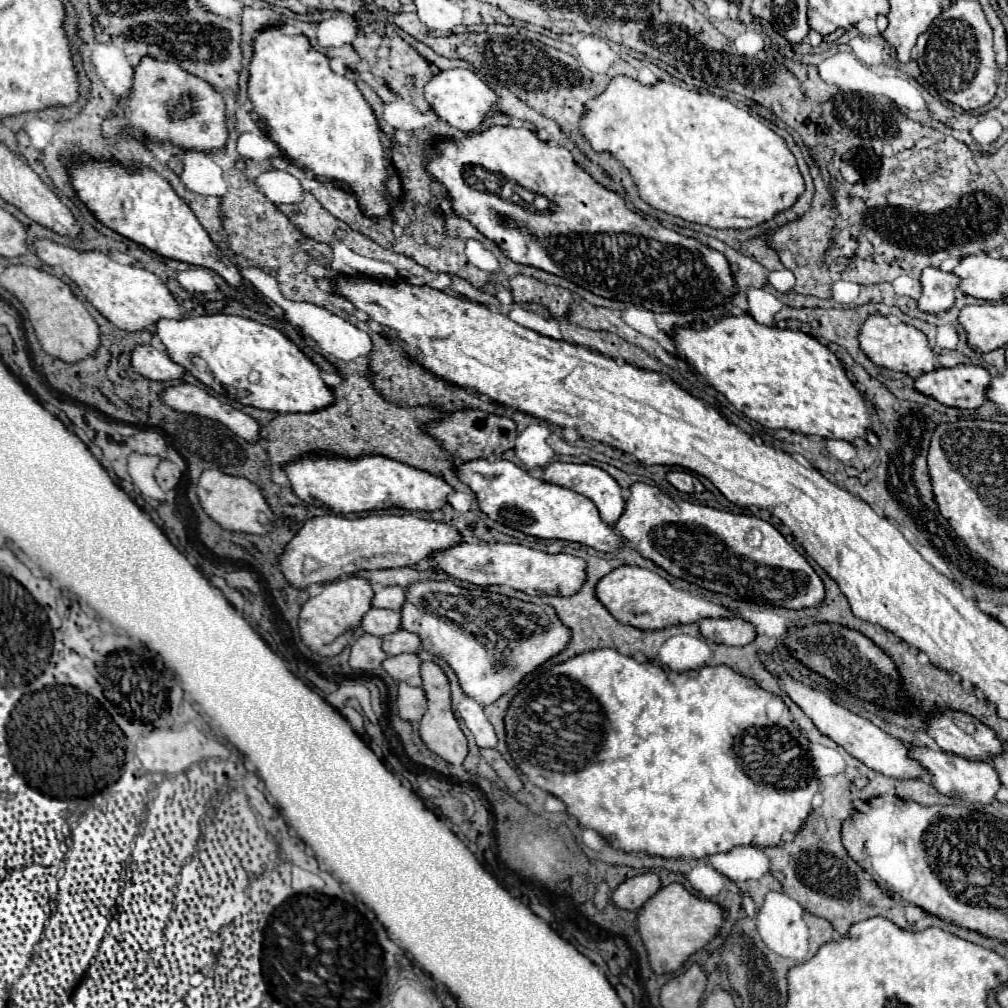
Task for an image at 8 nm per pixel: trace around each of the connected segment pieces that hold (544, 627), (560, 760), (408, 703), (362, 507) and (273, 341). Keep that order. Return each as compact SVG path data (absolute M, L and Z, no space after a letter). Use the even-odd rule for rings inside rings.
M428 580L428 582L416 582L412 586L406 588L406 594L408 594L408 600L406 604L402 606L400 614L402 614L402 628L404 630L410 630L410 632L416 632L420 638L422 638L422 648L438 658L444 658L448 662L450 668L454 668L458 680L460 680L460 686L462 690L474 698L476 702L480 704L494 704L500 696L504 696L508 690L512 690L524 676L528 676L530 672L534 672L538 666L542 666L546 660L550 660L552 656L560 654L566 646L568 646L568 628L564 628L564 624L560 624L560 618L556 616L556 612L552 612L552 608L544 608L544 604L532 604L532 602L522 602L522 600L516 600L516 598L510 598L510 596L502 596L502 594L494 594L494 592L488 592L488 590L480 590L480 588L462 588L458 584L454 584L452 580Z
M610 648L592 650L532 676L510 702L504 720L508 750L528 780L560 798L566 804L566 810L584 828L596 830L608 840L612 848L622 848L624 852L646 852L660 858L698 860L710 854L730 852L736 846L776 846L782 842L784 834L796 834L804 828L808 816L812 814L812 798L816 792L820 792L820 776L812 764L812 754L806 744L808 740L792 724L784 700L772 692L766 692L758 682L736 676L736 672L724 666L712 664L698 670L674 672L652 662L642 664Z
M400 682L398 684L398 712L400 712L400 718L408 720L412 724L418 724L420 716L424 716L424 708L428 708L428 698L424 696L424 690Z
M304 456L296 462L286 464L284 472L300 500L310 504L320 502L324 508L338 514L386 510L390 506L414 512L434 512L442 510L448 504L448 496L454 494L454 490L448 484L444 484L444 480L384 456L368 456L360 460Z
M210 314L210 316L198 316L198 318L184 318L184 320L160 320L156 324L154 334L164 342L168 348L168 356L184 366L192 376L196 376L202 384L212 388L214 392L226 394L222 386L236 386L248 390L246 396L238 398L240 404L244 406L254 406L260 410L270 410L270 412L316 412L316 408L328 408L332 400L332 390L324 384L320 368L304 356L304 352L280 330L270 328L266 324L242 318L242 316L226 316L226 314ZM194 358L200 358L206 362L206 370L198 370L194 364Z

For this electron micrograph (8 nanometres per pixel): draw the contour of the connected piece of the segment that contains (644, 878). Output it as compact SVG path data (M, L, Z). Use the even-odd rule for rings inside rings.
M654 872L634 876L616 888L616 892L612 894L612 902L624 910L640 910L660 888L662 882Z

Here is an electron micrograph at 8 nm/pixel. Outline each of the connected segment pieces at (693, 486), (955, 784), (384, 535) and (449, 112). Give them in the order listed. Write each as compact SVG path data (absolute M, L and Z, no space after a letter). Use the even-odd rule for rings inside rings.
M680 470L680 472L668 472L666 474L666 480L674 486L674 488L678 488L680 492L702 492L704 490L704 486L700 484L700 480L698 480L698 476L694 476L694 474L690 474L690 472L684 472L684 470Z
M910 746L908 756L916 760L930 776L930 784L934 786L936 792L960 798L964 802L980 802L980 804L990 804L994 800L994 792L1000 786L996 770L982 760L964 760L962 756L940 752L940 750L930 750L924 746Z
M372 514L354 520L342 516L320 516L304 522L296 538L292 538L292 542L286 546L280 566L292 586L308 588L310 584L332 582L340 576L350 576L360 570L410 566L420 560L428 560L434 550L448 548L456 542L460 542L460 534L450 524L422 520L412 514Z
M454 68L454 70L436 74L424 86L424 94L426 94L426 100L430 102L430 106L434 108L434 112L442 120L446 120L450 126L454 126L462 132L474 132L486 120L486 116L490 116L492 112L498 110L496 92L486 82L482 82L472 70L464 70L464 68Z

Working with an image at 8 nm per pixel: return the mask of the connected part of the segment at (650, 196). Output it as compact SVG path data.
M616 76L610 86L594 100L590 100L586 104L586 116L580 120L580 128L584 132L584 136L588 138L588 142L592 144L592 148L596 152L610 152L616 156L616 160L620 160L632 174L632 178L636 180L638 184L638 192L642 196L644 202L648 202L652 208L660 210L660 212L666 212L666 214L672 214L672 216L678 216L682 220L688 220L688 222L696 222L696 224L704 224L704 226L710 226L710 228L734 228L734 230L744 230L744 228L754 228L754 226L762 226L764 222L772 220L776 214L792 208L796 204L796 200L804 194L804 178L800 174L800 168L796 164L796 158L794 154L790 152L790 148L786 146L784 138L778 136L774 130L770 130L760 118L754 118L752 114L748 114L746 110L740 110L738 106L730 104L728 100L724 98L716 98L712 94L700 94L700 92L694 92L694 90L684 90L672 82L658 82L654 86L644 86L640 84L638 80L634 78L628 78L628 76Z

